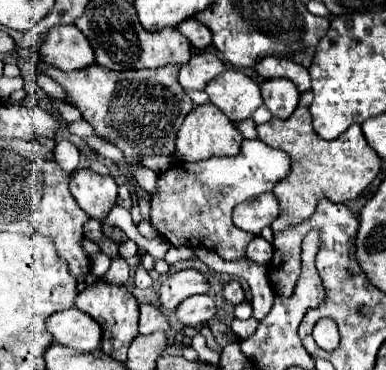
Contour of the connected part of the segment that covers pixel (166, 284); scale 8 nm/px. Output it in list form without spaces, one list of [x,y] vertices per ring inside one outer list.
[[[186,268],[186,270],[178,270],[170,276],[166,276],[158,288],[158,300],[164,308],[168,310],[176,310],[176,306],[194,296],[194,294],[208,294],[210,286],[208,280],[202,272]]]

